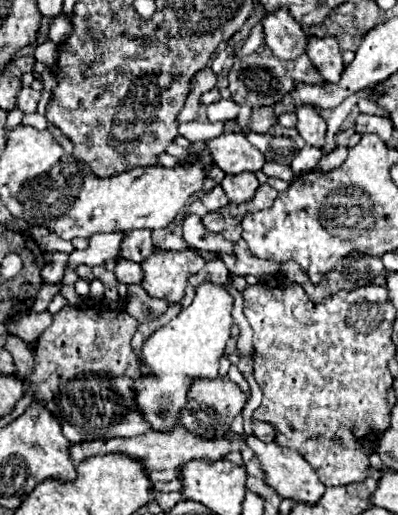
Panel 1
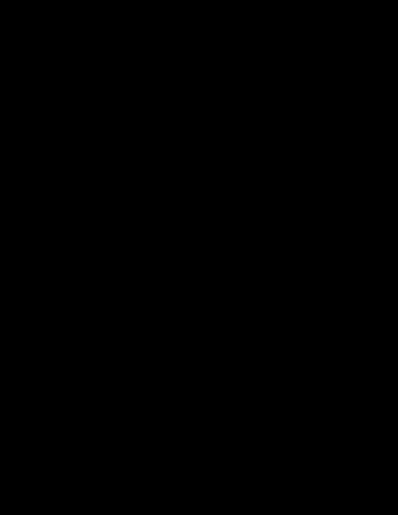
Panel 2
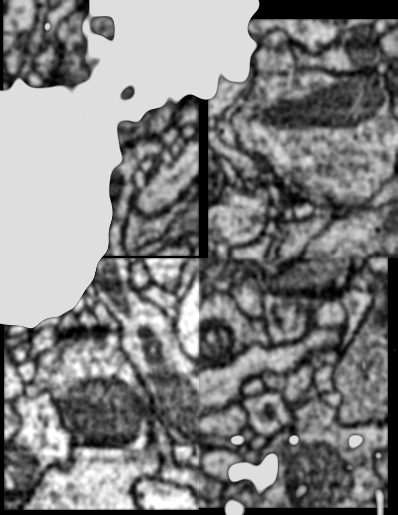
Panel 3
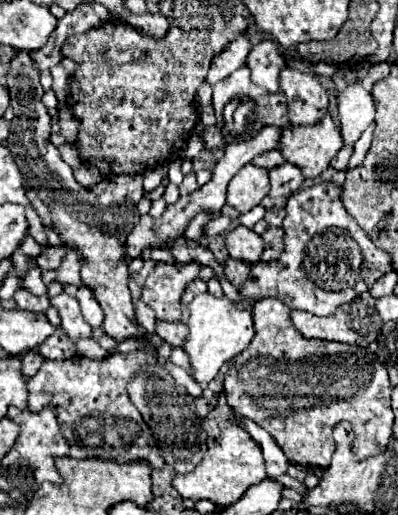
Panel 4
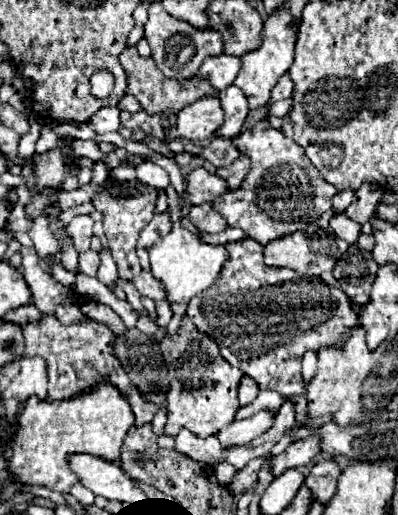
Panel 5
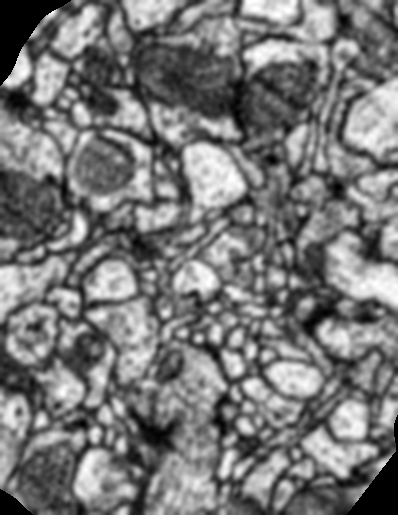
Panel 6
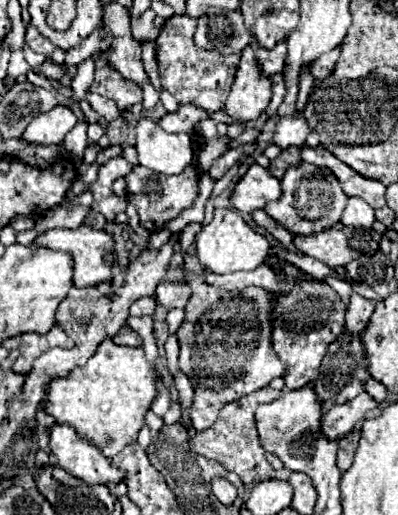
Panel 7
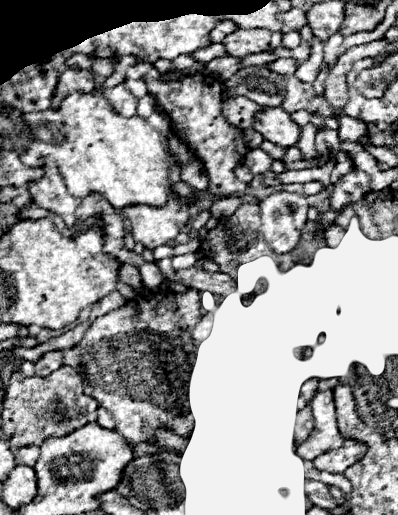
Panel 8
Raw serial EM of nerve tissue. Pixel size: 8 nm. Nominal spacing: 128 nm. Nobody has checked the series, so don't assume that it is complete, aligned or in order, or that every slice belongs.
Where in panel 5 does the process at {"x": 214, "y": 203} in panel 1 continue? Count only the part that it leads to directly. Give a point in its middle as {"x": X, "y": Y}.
{"x": 206, "y": 217}

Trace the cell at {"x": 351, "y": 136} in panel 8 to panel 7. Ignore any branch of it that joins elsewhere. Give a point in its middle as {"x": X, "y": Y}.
{"x": 40, "y": 44}

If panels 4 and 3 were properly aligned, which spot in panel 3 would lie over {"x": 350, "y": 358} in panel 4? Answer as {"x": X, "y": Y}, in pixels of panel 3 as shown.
{"x": 355, "y": 85}

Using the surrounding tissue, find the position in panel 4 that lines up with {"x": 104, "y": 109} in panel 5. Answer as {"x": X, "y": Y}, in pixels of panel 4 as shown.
{"x": 158, "y": 159}

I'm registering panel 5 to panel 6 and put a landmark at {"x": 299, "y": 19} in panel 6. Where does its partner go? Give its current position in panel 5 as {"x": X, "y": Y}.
{"x": 228, "y": 432}

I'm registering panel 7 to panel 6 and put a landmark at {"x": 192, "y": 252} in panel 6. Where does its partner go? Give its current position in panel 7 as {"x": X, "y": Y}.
{"x": 193, "y": 176}

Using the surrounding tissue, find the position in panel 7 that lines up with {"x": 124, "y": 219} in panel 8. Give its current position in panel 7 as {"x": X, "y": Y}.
{"x": 90, "y": 289}

